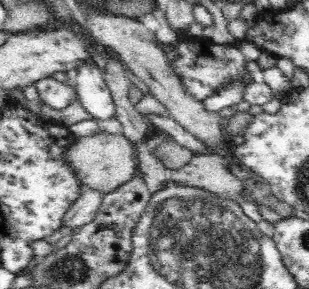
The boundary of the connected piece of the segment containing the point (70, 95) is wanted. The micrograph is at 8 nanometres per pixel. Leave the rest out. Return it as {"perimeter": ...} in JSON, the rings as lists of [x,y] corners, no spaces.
{"perimeter":[[[50,76],[39,79],[35,85],[40,94],[40,100],[56,111],[70,107],[79,99],[76,86],[68,84],[68,81],[57,81]]]}

